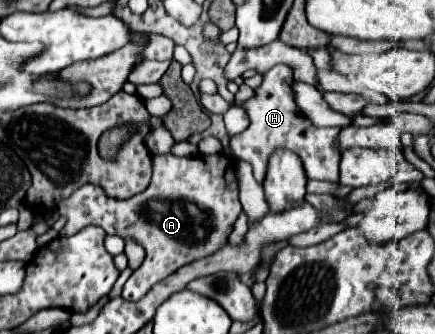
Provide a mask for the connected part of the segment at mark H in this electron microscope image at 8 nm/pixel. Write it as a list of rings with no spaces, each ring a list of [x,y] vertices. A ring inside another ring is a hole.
[[[277,64],[263,74],[263,84],[255,90],[255,96],[241,104],[249,114],[249,128],[237,136],[231,136],[229,148],[237,160],[245,160],[253,166],[253,176],[261,184],[265,180],[267,162],[277,148],[295,152],[305,168],[307,178],[337,182],[339,150],[337,150],[337,128],[315,128],[307,116],[303,116],[293,96],[293,70],[287,64]]]

